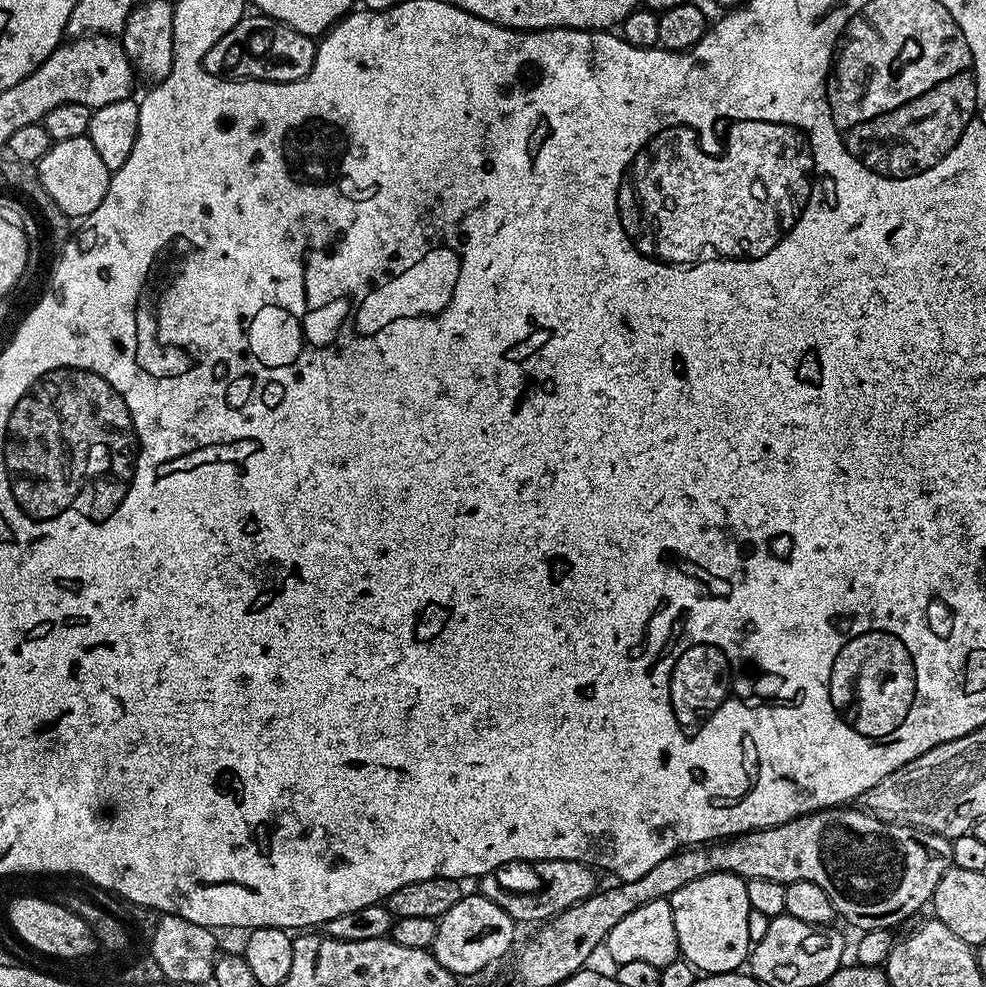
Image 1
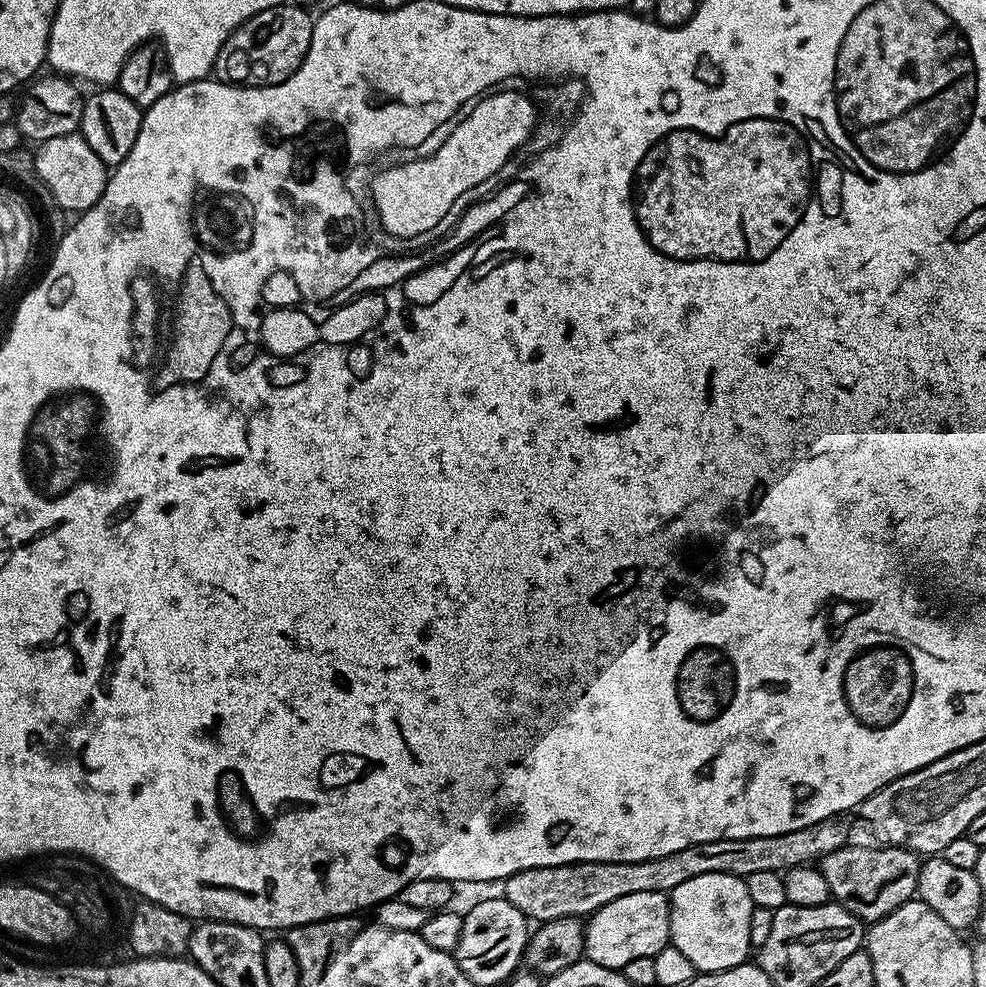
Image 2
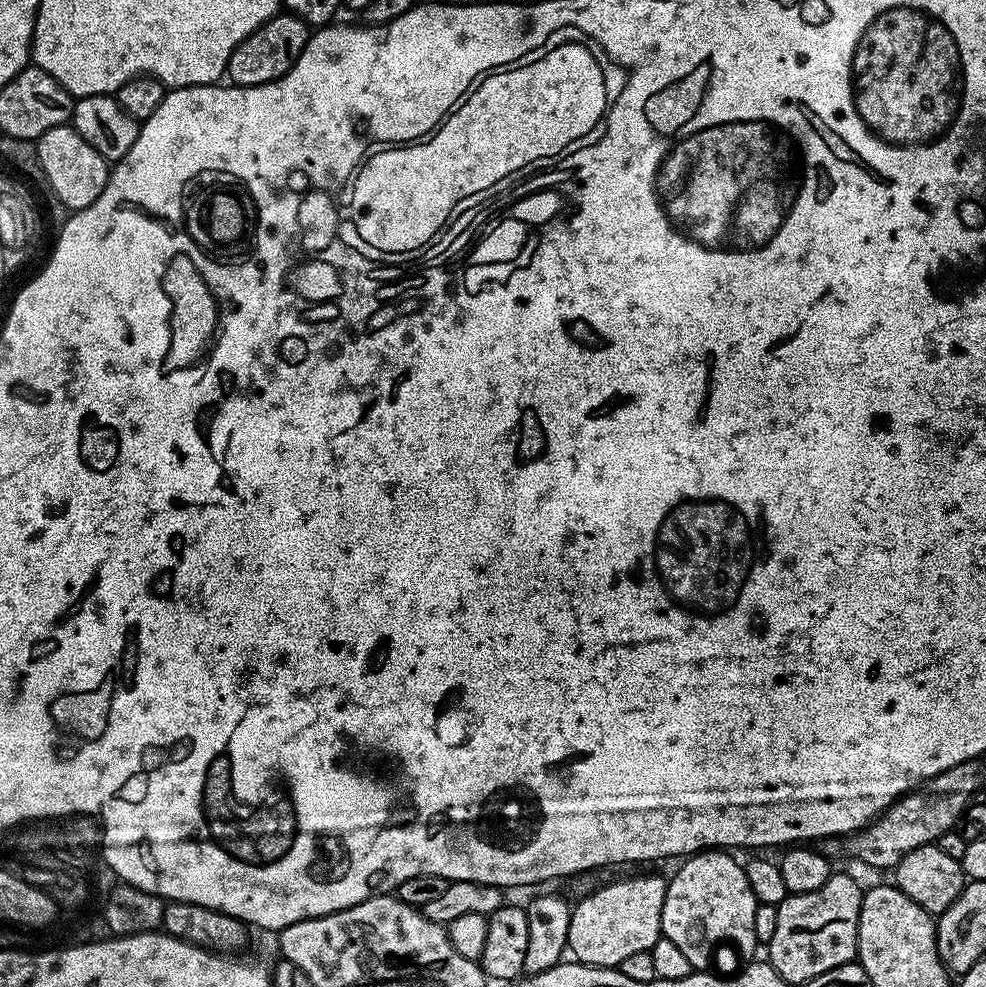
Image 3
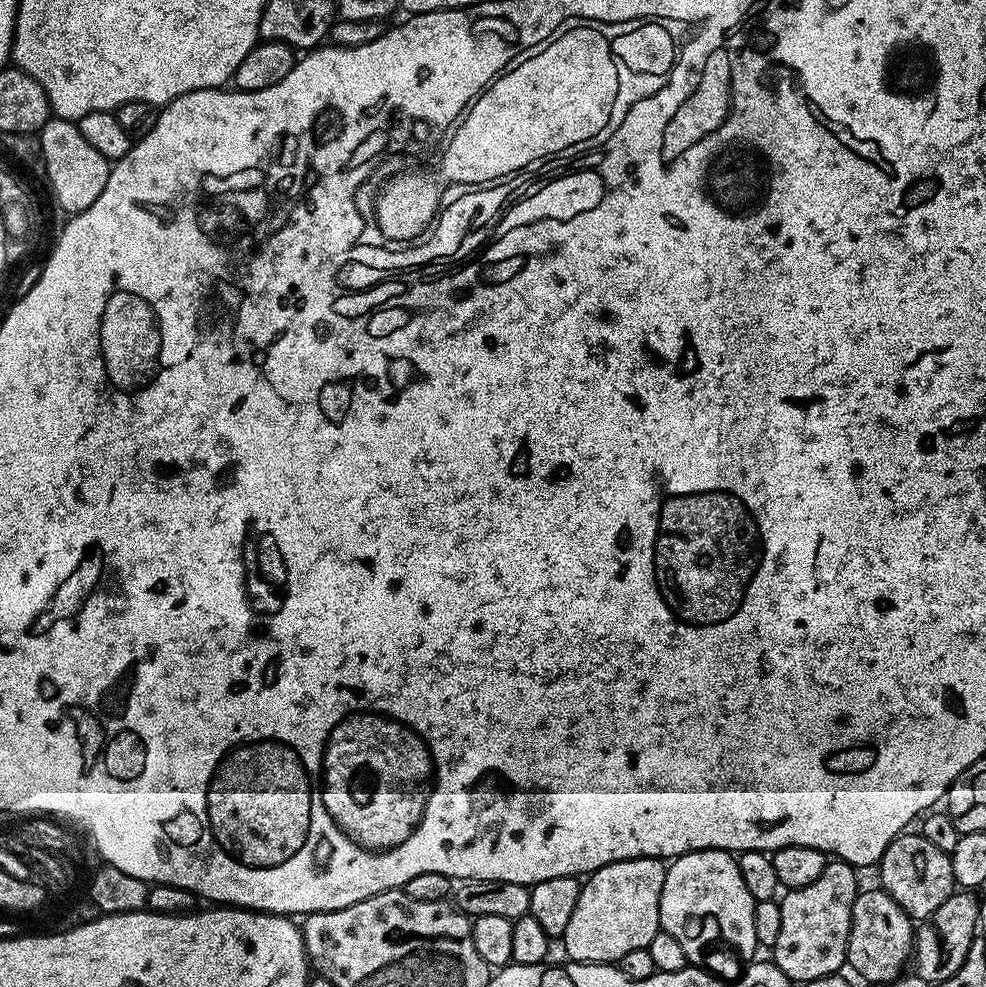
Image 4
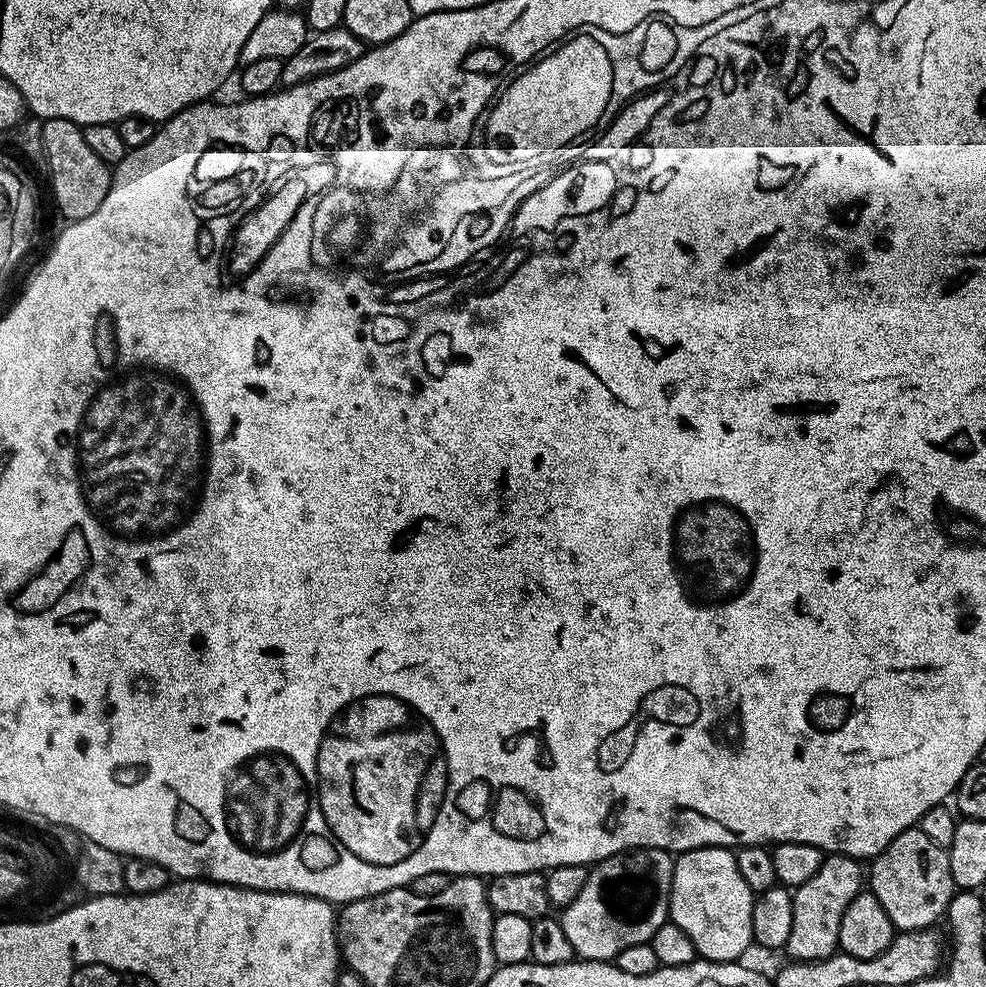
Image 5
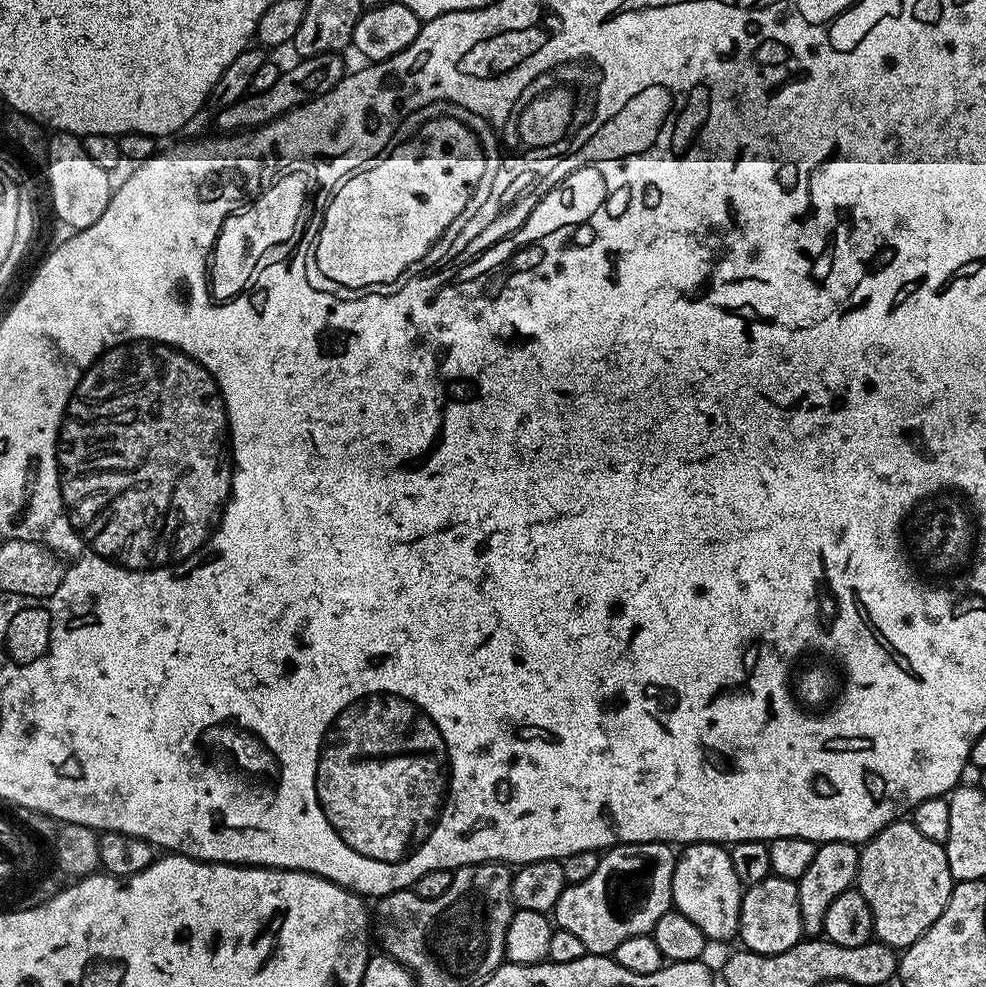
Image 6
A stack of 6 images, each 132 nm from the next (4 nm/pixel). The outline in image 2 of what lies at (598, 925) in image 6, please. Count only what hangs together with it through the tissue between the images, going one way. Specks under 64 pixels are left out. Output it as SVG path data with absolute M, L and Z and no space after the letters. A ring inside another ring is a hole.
M662 892L626 894L626 898L614 898L614 902L606 902L606 906L587 917L583 955L598 966L613 970L624 969L626 962L634 958L657 956L670 944L668 902L669 897Z

